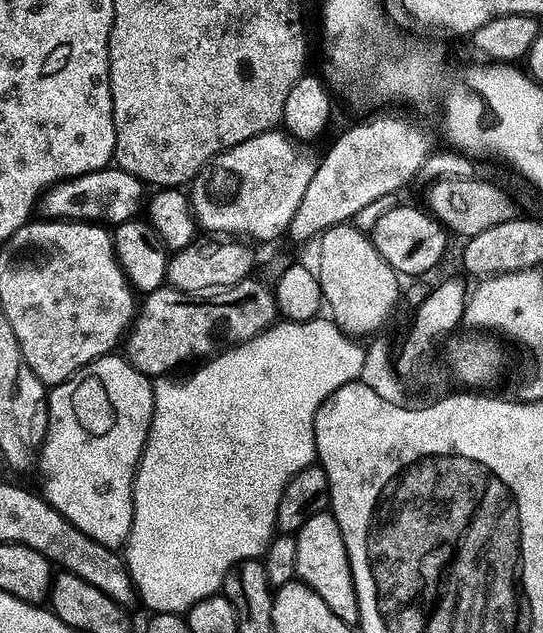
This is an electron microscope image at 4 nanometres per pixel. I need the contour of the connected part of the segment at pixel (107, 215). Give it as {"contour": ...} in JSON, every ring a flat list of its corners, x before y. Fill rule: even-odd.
{"contour":[[110,166,101,172,86,174,85,177,68,179,48,190,40,199,39,214,44,221,68,221,68,222,94,222,114,228,121,223,134,221,143,206,146,185,139,178,120,169,118,166]]}

